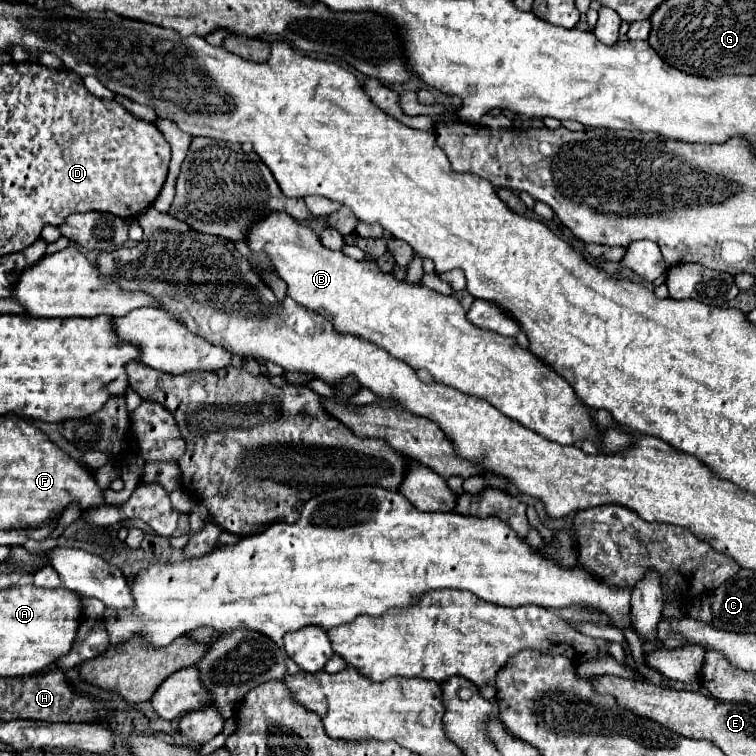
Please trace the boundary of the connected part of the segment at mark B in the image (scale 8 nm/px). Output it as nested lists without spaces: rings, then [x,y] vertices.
[[[272,213],[272,217],[260,221],[260,225],[256,225],[252,233],[248,233],[248,247],[252,251],[268,253],[276,273],[288,285],[288,297],[292,297],[306,309],[328,317],[340,333],[352,333],[356,337],[368,339],[386,349],[392,357],[408,363],[412,369],[428,369],[434,381],[486,399],[510,419],[526,425],[528,429],[534,429],[536,433],[542,433],[546,439],[560,445],[574,445],[588,439],[600,445],[600,453],[620,453],[632,447],[634,437],[614,423],[602,433],[596,427],[594,415],[584,407],[584,403],[580,403],[576,393],[572,393],[572,387],[562,377],[556,377],[552,369],[540,365],[540,361],[536,361],[532,353],[522,349],[516,339],[500,337],[484,329],[474,329],[466,319],[466,311],[454,295],[442,295],[438,291],[430,291],[428,287],[396,281],[390,273],[382,273],[374,261],[356,261],[352,257],[346,257],[342,251],[324,249],[320,247],[318,235],[312,233],[308,225],[292,221],[292,217],[286,217],[286,213]]]

